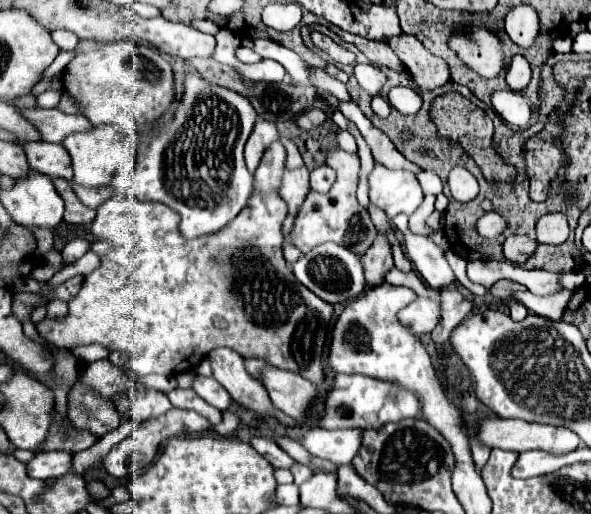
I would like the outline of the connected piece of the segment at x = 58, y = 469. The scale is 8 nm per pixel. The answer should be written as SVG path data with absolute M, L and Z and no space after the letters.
M42 451L28 463L28 475L34 479L62 477L72 469L72 455L66 451Z

